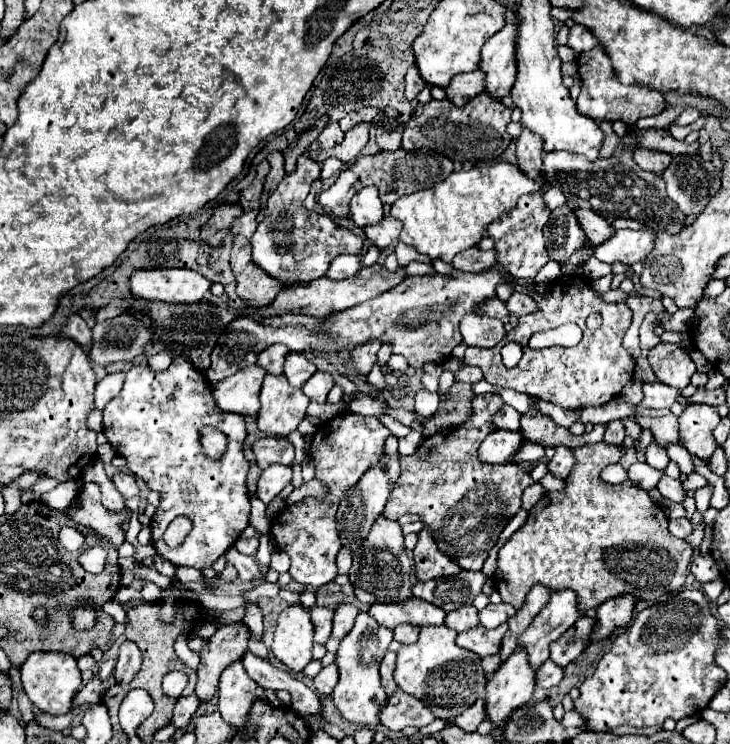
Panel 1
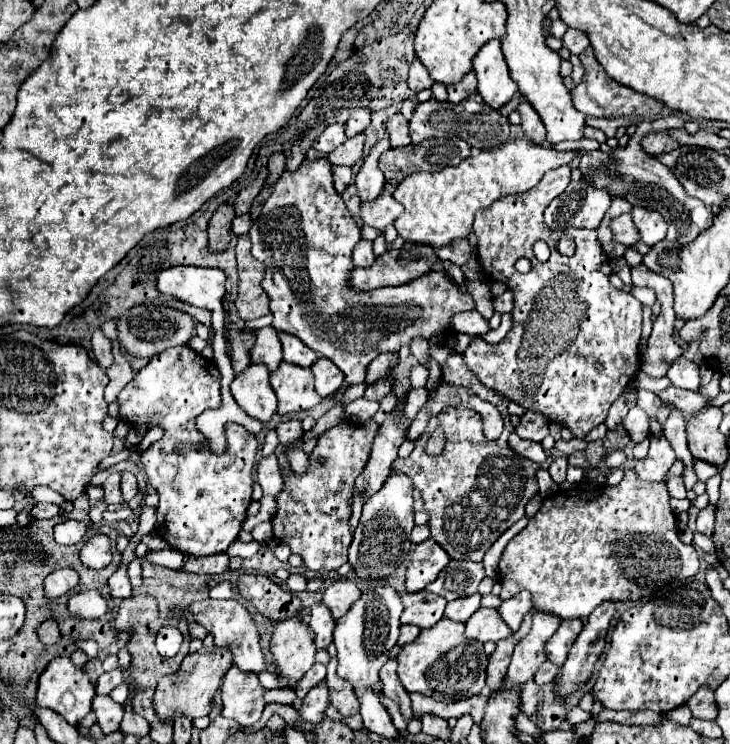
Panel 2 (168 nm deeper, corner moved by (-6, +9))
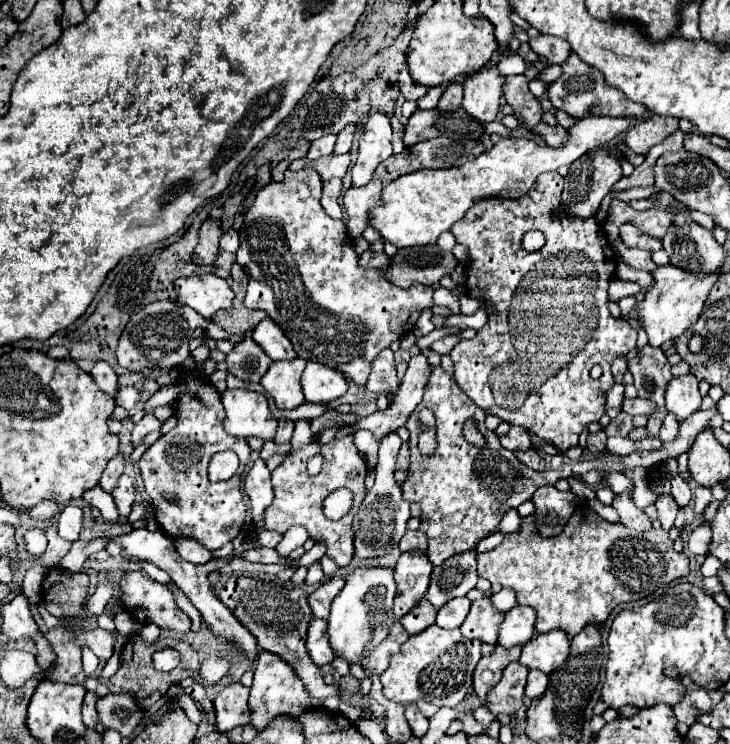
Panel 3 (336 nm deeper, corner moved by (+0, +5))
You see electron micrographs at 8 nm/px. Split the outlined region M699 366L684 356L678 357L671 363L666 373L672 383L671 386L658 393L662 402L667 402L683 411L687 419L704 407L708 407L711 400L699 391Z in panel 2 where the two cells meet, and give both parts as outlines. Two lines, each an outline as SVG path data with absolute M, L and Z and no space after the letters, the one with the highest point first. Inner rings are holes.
M680 356L671 363L666 376L675 387L696 390L700 388L699 366L684 356Z
M673 384L665 389L665 391L659 392L658 397L660 397L662 402L667 402L671 406L675 406L683 411L687 419L704 407L708 407L711 400L708 396L703 395L699 389L682 389L673 386Z

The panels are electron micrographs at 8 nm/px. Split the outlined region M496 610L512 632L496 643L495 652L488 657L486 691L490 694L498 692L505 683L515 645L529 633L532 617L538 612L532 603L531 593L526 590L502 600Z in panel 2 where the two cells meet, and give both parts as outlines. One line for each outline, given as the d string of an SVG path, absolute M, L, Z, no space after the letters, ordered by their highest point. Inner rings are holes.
M526 590L516 593L509 599L502 600L496 610L511 631L517 631L522 624L522 621L534 605L531 600L531 593Z
M531 608L530 613L524 617L521 626L517 631L511 632L511 635L496 643L495 652L488 657L486 691L492 694L502 688L506 681L508 665L515 645L529 633L532 627L532 617L538 612L536 608Z

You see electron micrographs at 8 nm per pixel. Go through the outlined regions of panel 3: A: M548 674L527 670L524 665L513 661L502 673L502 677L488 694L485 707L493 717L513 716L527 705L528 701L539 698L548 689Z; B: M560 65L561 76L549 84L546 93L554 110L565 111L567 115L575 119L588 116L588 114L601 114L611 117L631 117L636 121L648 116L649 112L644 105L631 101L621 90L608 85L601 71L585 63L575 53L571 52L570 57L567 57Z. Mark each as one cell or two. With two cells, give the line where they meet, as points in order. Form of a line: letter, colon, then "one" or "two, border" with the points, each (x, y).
A: two, border (529, 670), (523, 690), (523, 696), (527, 701)
B: one

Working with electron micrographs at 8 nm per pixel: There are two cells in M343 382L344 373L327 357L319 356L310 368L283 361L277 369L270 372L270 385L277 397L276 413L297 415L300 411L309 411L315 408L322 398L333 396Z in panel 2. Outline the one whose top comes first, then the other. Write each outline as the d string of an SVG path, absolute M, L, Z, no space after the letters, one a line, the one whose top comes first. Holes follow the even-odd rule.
M319 356L310 367L313 372L315 392L322 398L330 398L344 382L344 373L327 357Z
M283 361L270 372L270 385L277 397L279 415L309 411L322 400L314 388L313 372L309 367L299 367Z

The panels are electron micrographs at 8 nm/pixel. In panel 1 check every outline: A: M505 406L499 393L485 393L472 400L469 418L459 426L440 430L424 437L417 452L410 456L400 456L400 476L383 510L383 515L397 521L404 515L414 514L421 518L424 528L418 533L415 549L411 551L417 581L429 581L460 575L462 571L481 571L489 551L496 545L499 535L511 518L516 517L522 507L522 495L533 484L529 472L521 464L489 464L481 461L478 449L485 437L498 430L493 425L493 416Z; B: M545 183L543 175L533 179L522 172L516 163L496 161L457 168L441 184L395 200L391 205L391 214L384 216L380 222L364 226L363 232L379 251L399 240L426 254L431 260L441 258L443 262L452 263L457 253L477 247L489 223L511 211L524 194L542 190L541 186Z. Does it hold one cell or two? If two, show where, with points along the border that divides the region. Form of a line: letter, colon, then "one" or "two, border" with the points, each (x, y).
A: two, border (424, 527), (429, 530), (436, 547), (454, 562), (461, 571)
B: two, border (390, 215), (393, 215), (401, 223), (398, 239)

